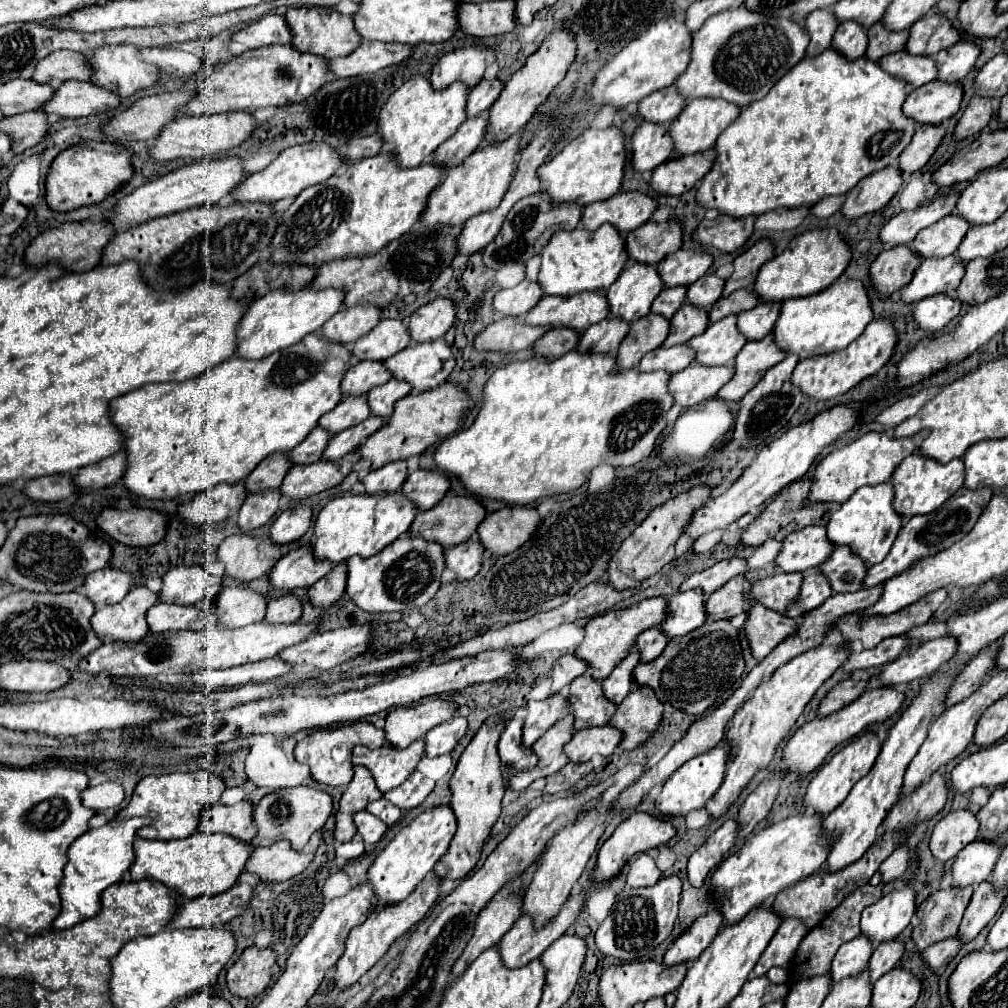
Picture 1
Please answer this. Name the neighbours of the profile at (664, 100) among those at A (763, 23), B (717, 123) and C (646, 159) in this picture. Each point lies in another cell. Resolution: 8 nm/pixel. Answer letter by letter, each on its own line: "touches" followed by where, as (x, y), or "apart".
A: touches (678, 93)
B: touches (678, 113)
C: touches (653, 122)

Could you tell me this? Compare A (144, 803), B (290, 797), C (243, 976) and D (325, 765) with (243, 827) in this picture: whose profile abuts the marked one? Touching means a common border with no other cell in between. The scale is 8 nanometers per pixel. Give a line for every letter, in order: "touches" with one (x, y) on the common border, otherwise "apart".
A: touches (202, 811)
B: touches (254, 824)
C: apart
D: apart

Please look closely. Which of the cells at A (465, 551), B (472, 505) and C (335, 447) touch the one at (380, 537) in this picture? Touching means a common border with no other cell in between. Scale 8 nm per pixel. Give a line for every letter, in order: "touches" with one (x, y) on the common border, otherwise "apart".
A: apart
B: touches (412, 522)
C: apart

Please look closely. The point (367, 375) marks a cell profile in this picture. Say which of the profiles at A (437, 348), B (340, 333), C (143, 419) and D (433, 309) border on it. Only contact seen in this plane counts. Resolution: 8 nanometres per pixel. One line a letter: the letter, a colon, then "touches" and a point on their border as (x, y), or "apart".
A: touches (386, 370)
B: apart
C: touches (340, 381)
D: apart

